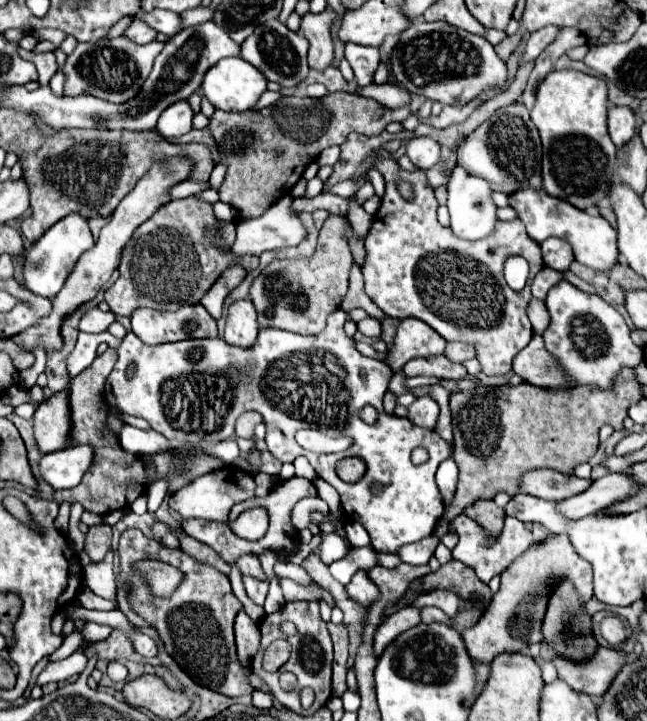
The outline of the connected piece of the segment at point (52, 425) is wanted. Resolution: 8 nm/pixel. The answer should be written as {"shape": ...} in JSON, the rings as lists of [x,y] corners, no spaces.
{"shape":[[[69,387],[45,399],[35,415],[35,439],[41,453],[53,453],[69,447],[71,439],[71,407],[67,407]]]}

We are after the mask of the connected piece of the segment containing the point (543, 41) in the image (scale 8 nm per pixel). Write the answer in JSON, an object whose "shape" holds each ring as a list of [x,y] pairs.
{"shape":[[[543,27],[543,29],[531,33],[521,63],[531,61],[531,59],[537,59],[537,55],[539,55],[539,53],[549,45],[549,43],[555,41],[555,37],[559,35],[559,31],[561,31],[561,27]]]}

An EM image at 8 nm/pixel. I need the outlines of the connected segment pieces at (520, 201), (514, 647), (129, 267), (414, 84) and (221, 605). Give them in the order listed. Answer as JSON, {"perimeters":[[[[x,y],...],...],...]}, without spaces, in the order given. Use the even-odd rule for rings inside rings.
{"perimeters":[[[[531,189],[513,193],[509,199],[509,205],[519,213],[519,219],[525,223],[529,237],[535,239],[537,243],[545,241],[547,237],[559,237],[569,241],[581,265],[597,269],[597,271],[609,271],[611,267],[615,267],[619,257],[617,231],[601,215],[589,215],[561,199],[547,195],[545,191],[531,191]]],[[[553,535],[543,543],[531,545],[511,567],[501,573],[501,589],[493,595],[491,605],[471,629],[461,633],[467,651],[475,663],[491,663],[499,653],[515,653],[531,643],[541,643],[541,621],[547,607],[551,585],[557,579],[571,577],[579,597],[589,601],[593,597],[593,569],[591,563],[581,559],[571,547],[567,535]]],[[[187,197],[179,201],[169,201],[169,205],[163,205],[151,219],[139,225],[133,239],[123,247],[119,279],[105,291],[105,301],[109,309],[117,315],[131,315],[139,307],[175,311],[183,305],[197,305],[201,297],[211,289],[211,285],[233,263],[239,263],[247,273],[259,267],[259,257],[233,257],[233,253],[219,253],[213,243],[213,231],[207,231],[207,223],[217,223],[211,203]]],[[[443,21],[411,23],[391,53],[391,65],[397,81],[411,93],[453,107],[463,107],[477,95],[507,83],[507,65],[485,37],[471,35]]],[[[127,529],[119,539],[119,575],[125,587],[129,587],[129,605],[131,609],[143,617],[151,627],[157,629],[165,651],[177,661],[177,665],[197,683],[211,691],[217,691],[227,697],[251,695],[255,689],[249,683],[249,677],[243,665],[237,659],[235,639],[233,639],[233,619],[237,611],[243,609],[241,601],[233,595],[229,577],[219,573],[209,565],[201,565],[191,559],[181,549],[169,551],[159,541],[143,535],[139,529]],[[133,559],[157,559],[165,561],[185,573],[183,583],[169,599],[153,597],[139,577],[133,575],[131,563]]]]}

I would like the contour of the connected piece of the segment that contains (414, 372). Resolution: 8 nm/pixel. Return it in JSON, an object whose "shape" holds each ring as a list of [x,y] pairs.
{"shape":[[[445,355],[439,357],[417,357],[405,363],[403,373],[407,377],[417,377],[417,375],[427,375],[427,377],[437,377],[437,379],[453,379],[453,381],[461,381],[467,375],[467,369],[459,363],[451,363]]]}

